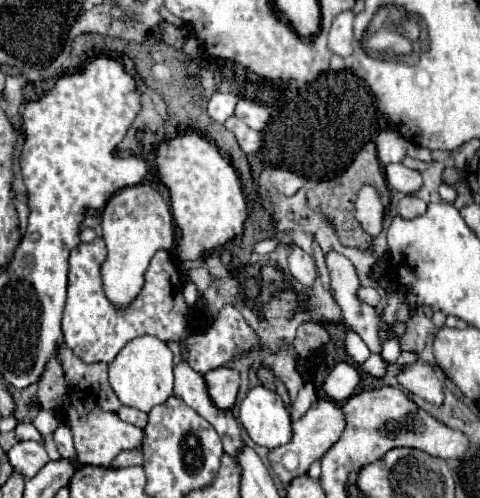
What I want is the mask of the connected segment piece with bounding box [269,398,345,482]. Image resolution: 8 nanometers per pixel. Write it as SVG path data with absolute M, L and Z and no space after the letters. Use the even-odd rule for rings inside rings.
M329 398L317 400L301 420L293 422L293 440L285 446L269 450L269 462L271 462L273 472L279 476L281 482L291 482L295 476L305 474L309 470L309 464L323 458L325 452L331 448L331 444L335 444L339 440L339 436L343 434L343 428L345 428L345 420L343 420L341 406L337 406ZM285 454L295 454L295 458L297 458L297 468L295 470L289 470L289 466L285 462Z

